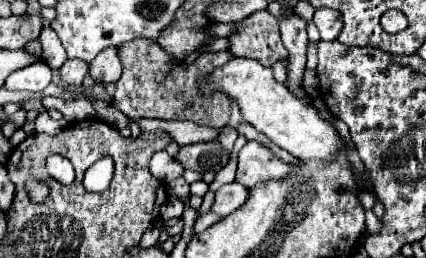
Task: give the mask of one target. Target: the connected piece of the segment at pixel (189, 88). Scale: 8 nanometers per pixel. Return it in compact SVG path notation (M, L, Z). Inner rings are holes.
M137 37L123 45L119 45L119 59L123 65L123 75L117 81L113 105L123 111L129 119L163 119L179 120L189 119L197 125L205 127L225 127L231 113L231 101L225 93L215 93L213 99L205 99L197 91L197 79L205 75L205 71L211 71L213 67L219 67L221 63L227 63L233 59L227 51L219 53L201 53L189 69L185 69L181 63L171 63L165 55L165 51L151 39Z

